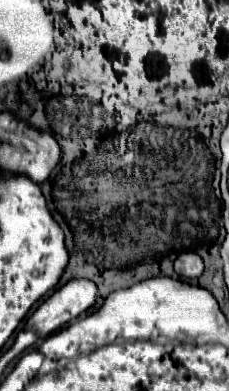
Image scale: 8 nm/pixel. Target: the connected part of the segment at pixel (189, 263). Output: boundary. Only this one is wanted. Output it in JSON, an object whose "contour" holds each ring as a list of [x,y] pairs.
{"contour":[[[182,252],[174,262],[174,270],[182,278],[198,278],[204,272],[204,264],[196,252]]]}

